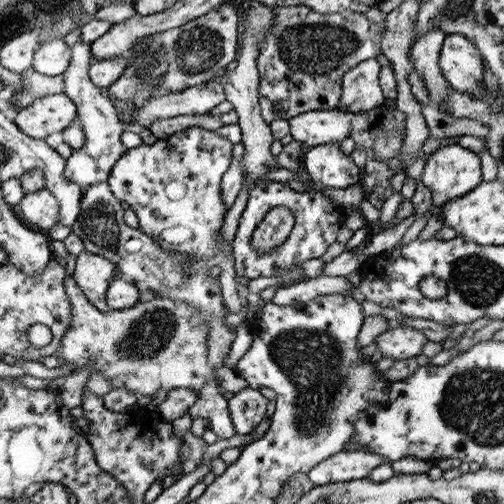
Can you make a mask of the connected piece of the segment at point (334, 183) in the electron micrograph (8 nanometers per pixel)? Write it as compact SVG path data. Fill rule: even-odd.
M333 142L305 149L301 166L309 174L311 181L328 188L347 188L359 181L361 168L339 149L339 145Z

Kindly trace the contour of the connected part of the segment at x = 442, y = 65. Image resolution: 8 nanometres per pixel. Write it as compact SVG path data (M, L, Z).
M447 34L443 40L443 46L439 50L439 58L437 58L437 65L441 69L441 75L445 77L448 84L457 92L470 94L471 91L479 87L485 87L483 80L483 58L477 51L477 48L465 39L461 34Z

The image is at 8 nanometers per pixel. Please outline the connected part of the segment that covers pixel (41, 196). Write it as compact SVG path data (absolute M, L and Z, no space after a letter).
M45 188L24 194L15 210L28 227L43 233L56 224L58 219L57 199Z

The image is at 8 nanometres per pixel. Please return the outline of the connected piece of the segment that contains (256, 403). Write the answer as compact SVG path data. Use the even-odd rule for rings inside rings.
M244 387L226 400L227 410L237 434L248 434L265 417L266 398L258 389Z

